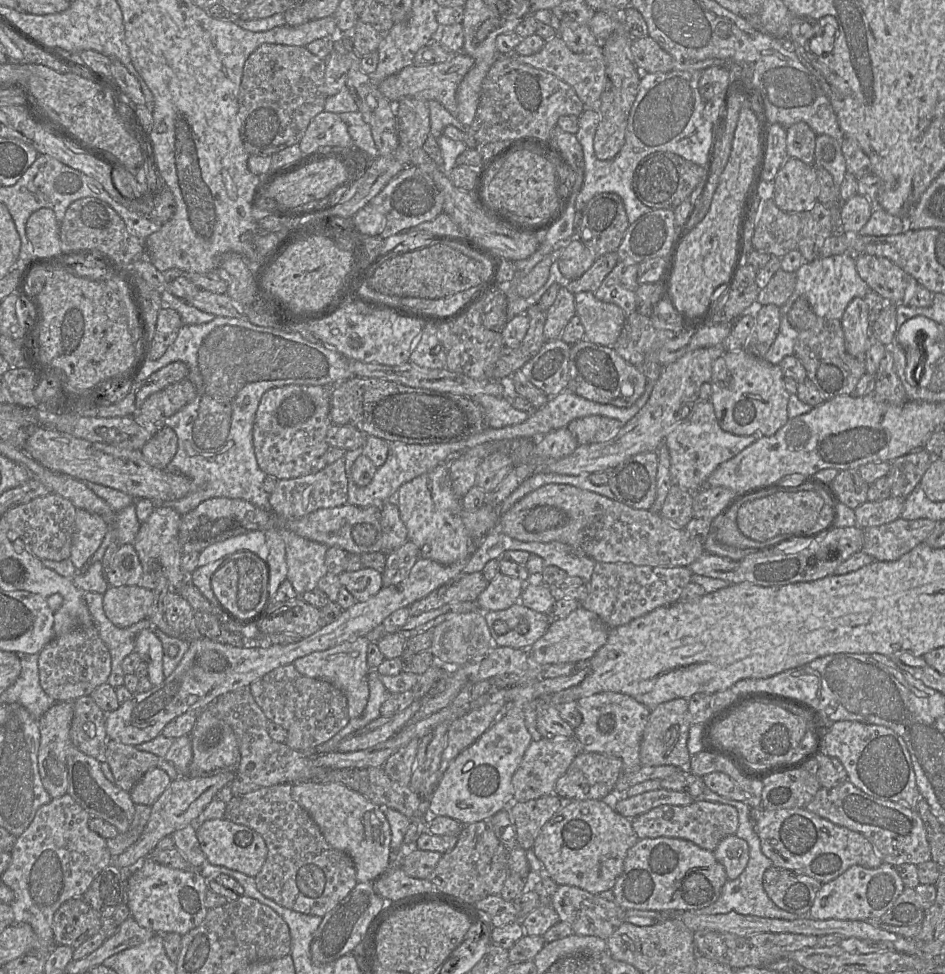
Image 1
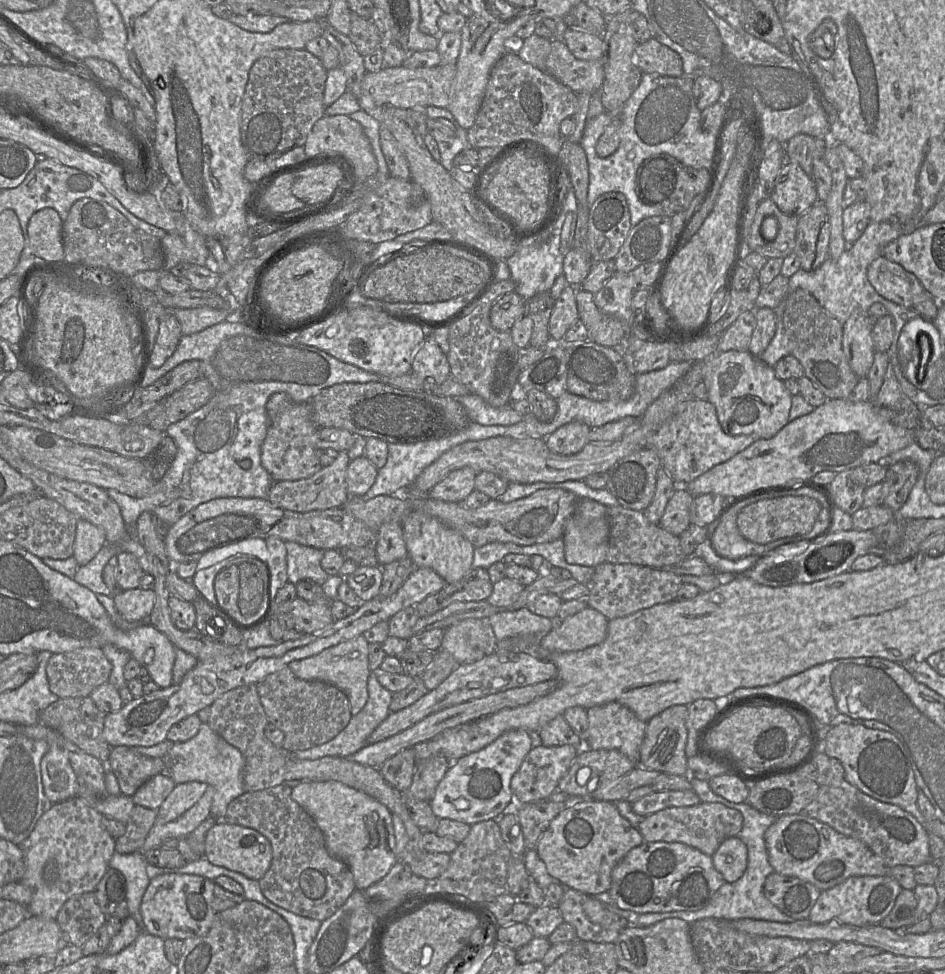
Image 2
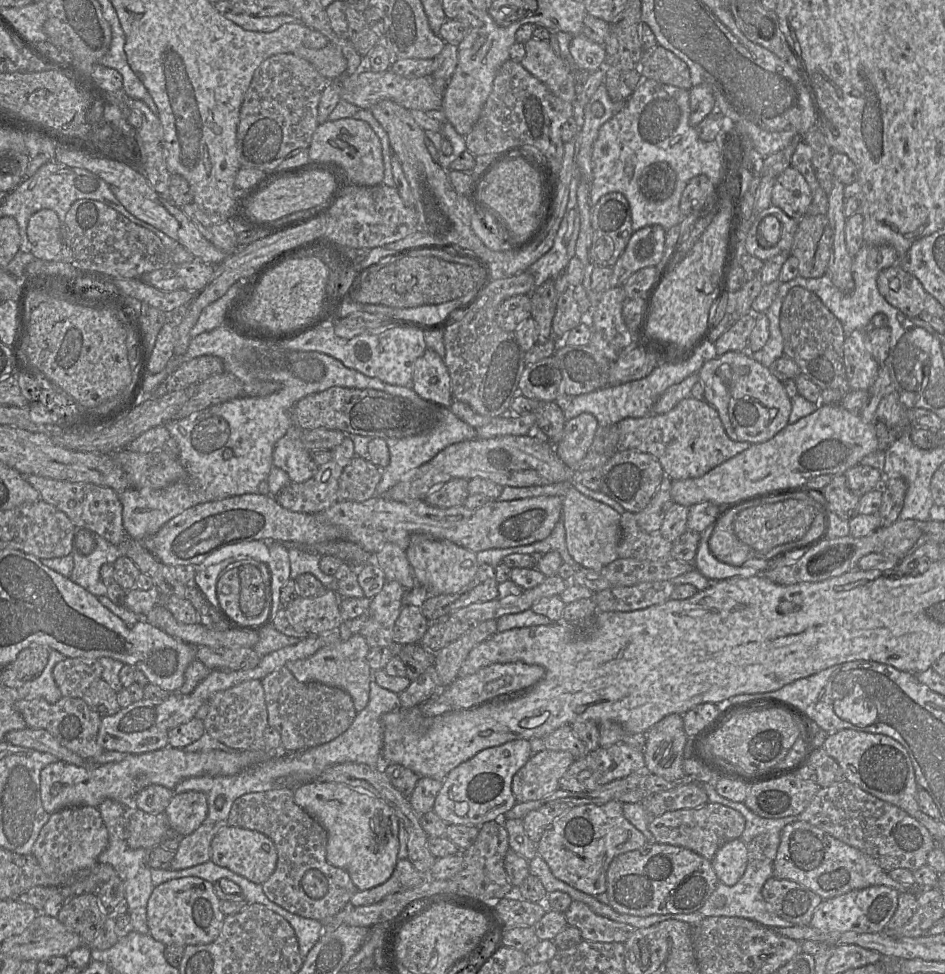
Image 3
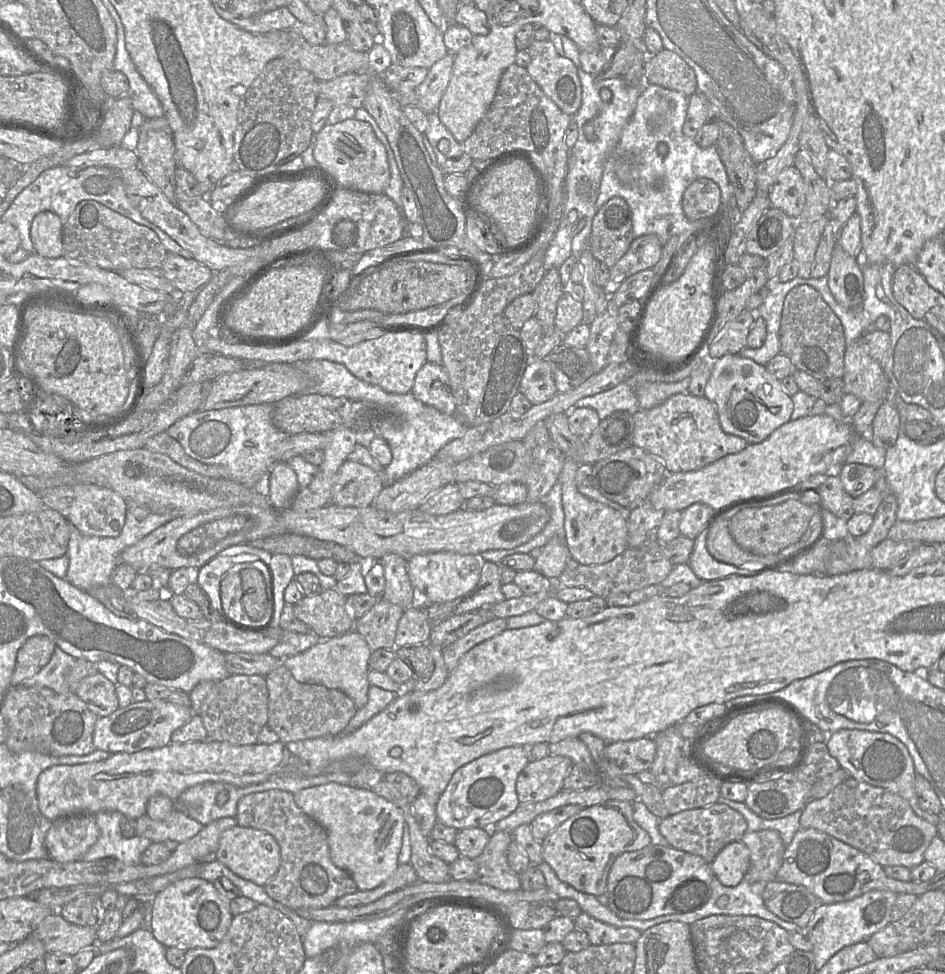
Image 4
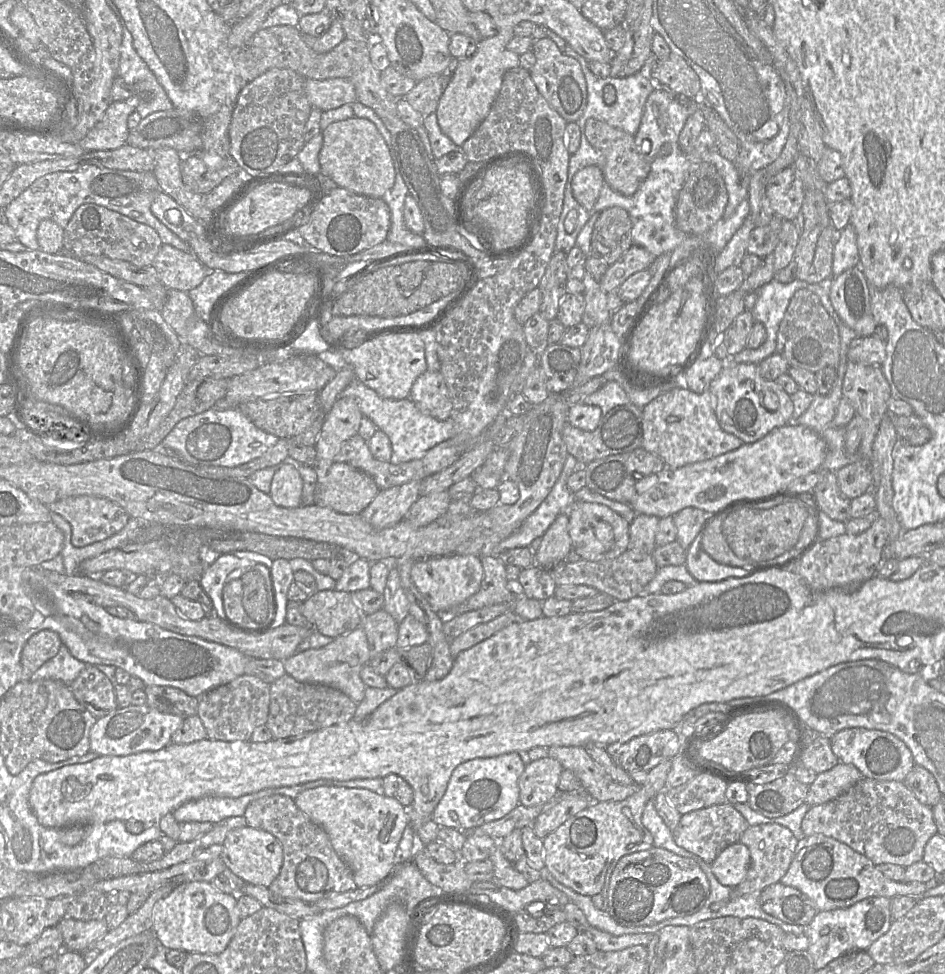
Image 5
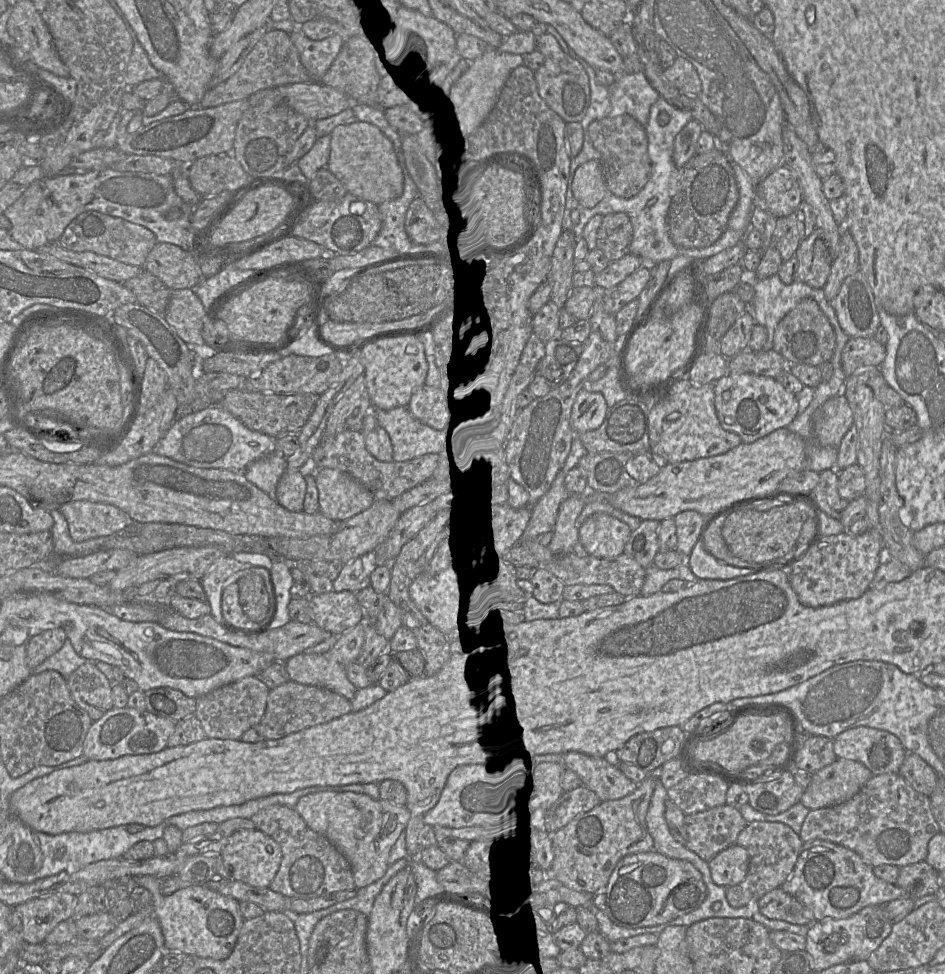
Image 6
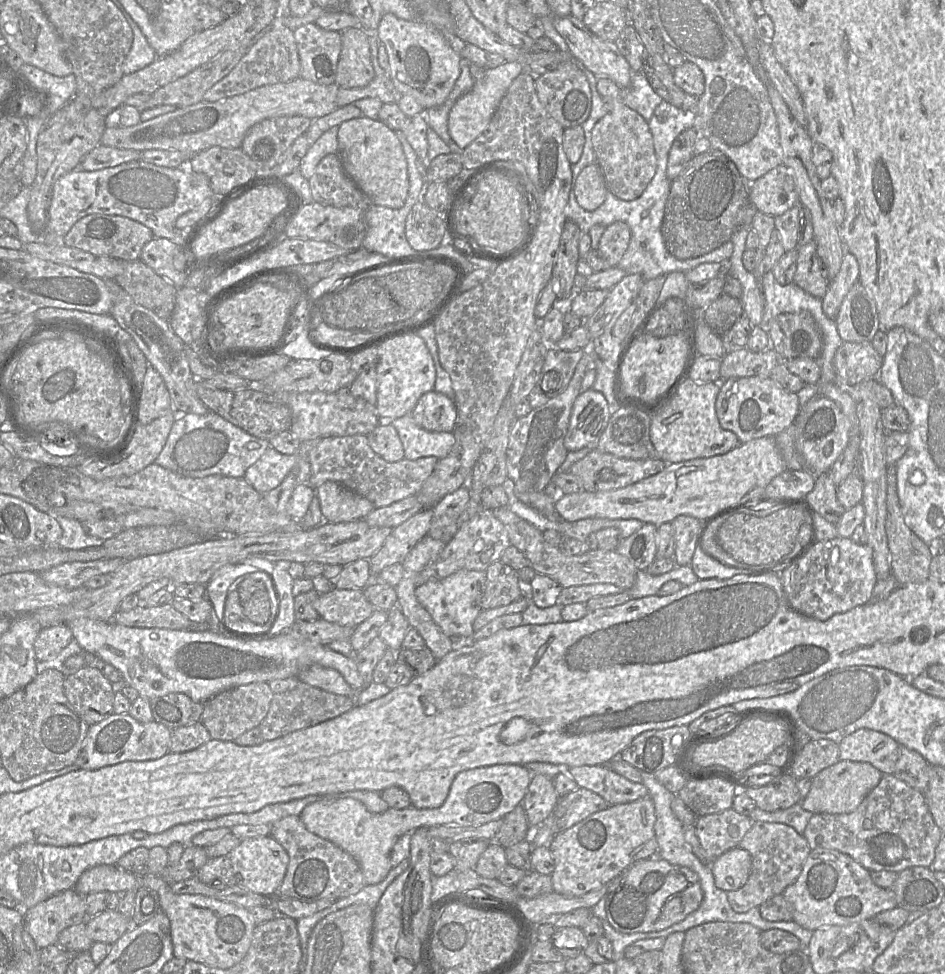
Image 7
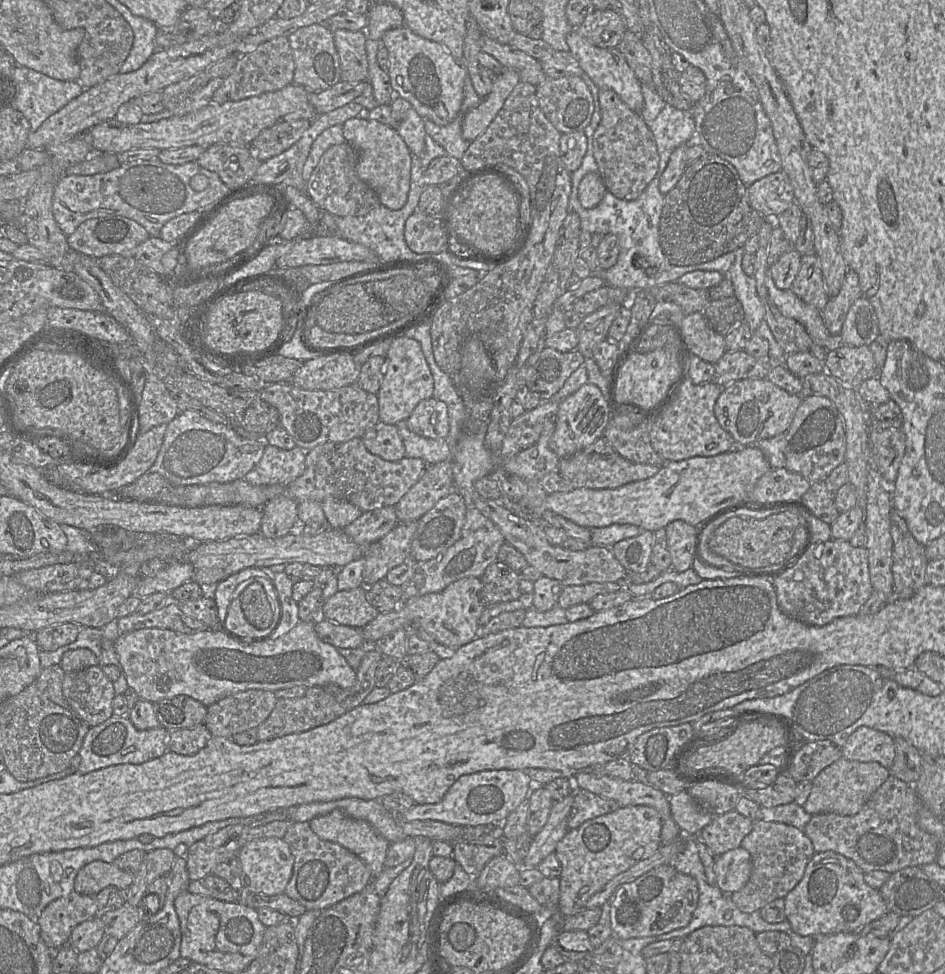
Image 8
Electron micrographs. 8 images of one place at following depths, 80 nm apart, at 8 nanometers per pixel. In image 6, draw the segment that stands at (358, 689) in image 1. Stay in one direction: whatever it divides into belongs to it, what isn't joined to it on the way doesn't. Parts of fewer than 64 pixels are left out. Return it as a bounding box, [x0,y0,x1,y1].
[285,621,366,701]

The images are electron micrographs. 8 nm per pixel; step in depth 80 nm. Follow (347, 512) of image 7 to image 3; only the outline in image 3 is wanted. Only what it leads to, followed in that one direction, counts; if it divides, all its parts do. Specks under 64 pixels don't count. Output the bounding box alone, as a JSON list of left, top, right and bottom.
[339,457,381,502]

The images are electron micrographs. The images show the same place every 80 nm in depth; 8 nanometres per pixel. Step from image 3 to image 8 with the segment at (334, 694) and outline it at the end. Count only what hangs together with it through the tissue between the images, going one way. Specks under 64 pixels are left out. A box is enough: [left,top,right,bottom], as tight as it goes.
[257,687,346,741]

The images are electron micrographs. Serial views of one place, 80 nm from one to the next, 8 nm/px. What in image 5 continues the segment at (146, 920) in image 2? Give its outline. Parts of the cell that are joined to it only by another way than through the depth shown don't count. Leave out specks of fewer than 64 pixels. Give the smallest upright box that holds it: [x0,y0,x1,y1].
[151,882,241,954]

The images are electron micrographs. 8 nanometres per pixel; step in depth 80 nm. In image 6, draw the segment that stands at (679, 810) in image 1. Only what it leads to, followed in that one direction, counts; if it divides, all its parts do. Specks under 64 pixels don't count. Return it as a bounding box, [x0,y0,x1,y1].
[685,804,748,862]

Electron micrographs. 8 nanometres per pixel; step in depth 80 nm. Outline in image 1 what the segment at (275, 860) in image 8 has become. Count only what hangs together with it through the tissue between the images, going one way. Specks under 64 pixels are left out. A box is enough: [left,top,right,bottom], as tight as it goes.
[196,818,268,878]

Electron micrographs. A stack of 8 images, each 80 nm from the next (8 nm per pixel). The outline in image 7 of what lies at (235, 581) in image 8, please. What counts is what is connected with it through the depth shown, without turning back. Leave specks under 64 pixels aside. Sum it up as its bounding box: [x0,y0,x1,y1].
[205,563,259,626]

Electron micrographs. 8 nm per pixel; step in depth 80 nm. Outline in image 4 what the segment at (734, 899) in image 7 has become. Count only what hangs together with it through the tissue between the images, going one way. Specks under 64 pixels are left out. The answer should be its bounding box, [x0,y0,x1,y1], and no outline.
[741,829,786,884]

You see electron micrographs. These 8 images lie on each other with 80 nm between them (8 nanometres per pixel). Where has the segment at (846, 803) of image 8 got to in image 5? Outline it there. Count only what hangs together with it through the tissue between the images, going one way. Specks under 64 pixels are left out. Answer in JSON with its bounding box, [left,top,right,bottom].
[805,762,862,806]

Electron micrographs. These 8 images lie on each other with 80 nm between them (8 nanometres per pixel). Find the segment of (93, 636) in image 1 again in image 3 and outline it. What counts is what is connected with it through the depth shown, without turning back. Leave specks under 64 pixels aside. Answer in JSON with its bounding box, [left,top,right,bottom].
[53,658,103,698]

